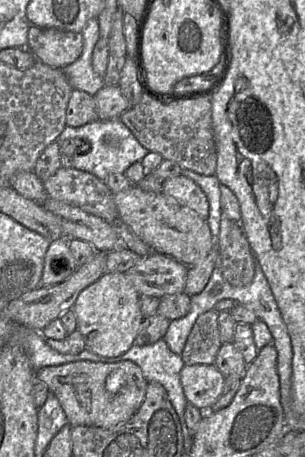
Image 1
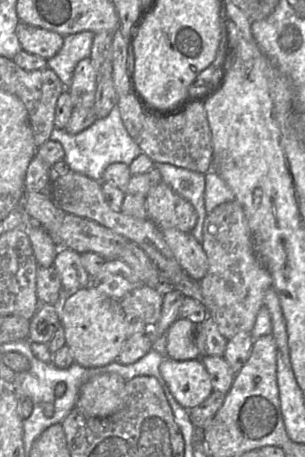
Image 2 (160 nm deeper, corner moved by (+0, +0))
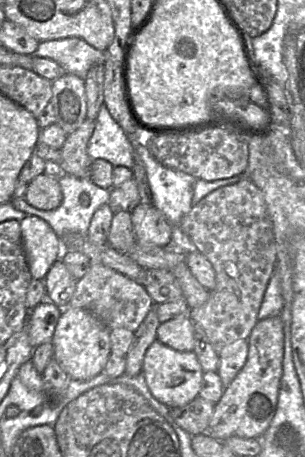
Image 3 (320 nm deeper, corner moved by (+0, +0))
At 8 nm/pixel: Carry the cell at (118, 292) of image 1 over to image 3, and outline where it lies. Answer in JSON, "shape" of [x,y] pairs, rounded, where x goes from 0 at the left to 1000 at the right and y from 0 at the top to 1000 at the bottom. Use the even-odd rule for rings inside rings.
{"shape":[[[207,674],[170,753],[174,783],[230,829],[279,834],[338,814],[364,777],[364,722],[295,683],[262,674]]]}

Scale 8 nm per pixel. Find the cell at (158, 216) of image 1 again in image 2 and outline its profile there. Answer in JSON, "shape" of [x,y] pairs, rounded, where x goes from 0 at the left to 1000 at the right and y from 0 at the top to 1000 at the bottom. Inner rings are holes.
{"shape":[[[570,499],[528,501],[528,510],[610,597],[633,611],[659,615],[685,584],[662,532],[649,530],[630,510]]]}

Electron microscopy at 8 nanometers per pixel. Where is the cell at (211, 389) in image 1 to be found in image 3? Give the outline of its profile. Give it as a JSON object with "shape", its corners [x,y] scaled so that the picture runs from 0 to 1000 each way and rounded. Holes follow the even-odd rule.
{"shape":[[[508,744],[475,772],[462,816],[498,867],[570,893],[607,888],[652,867],[669,812],[636,768],[577,768]]]}

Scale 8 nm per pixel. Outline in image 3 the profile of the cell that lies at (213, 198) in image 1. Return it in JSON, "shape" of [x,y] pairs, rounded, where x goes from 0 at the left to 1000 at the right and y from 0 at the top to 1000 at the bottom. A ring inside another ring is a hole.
{"shape":[[[449,315],[449,335],[472,359],[498,422],[498,446],[525,460],[564,495],[561,540],[616,556],[649,549],[630,525],[590,499],[590,486],[633,453],[630,433],[646,389],[607,376],[557,370],[525,359],[492,335],[479,317]]]}

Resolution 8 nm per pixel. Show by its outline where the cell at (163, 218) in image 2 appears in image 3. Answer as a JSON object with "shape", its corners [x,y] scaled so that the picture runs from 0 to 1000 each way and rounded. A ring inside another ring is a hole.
{"shape":[[[456,444],[430,466],[446,530],[459,536],[561,538],[564,495],[502,446]]]}

